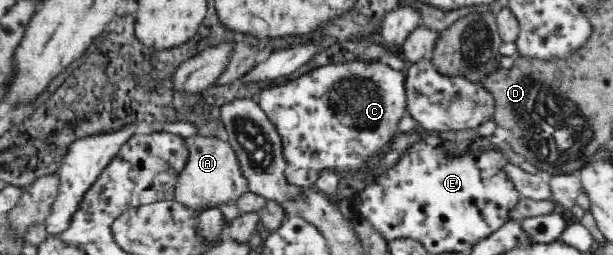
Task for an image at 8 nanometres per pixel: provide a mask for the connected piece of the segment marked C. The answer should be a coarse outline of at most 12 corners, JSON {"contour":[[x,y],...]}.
{"contour":[[339,59],[255,100],[288,182],[364,170],[400,133],[404,73]]}

